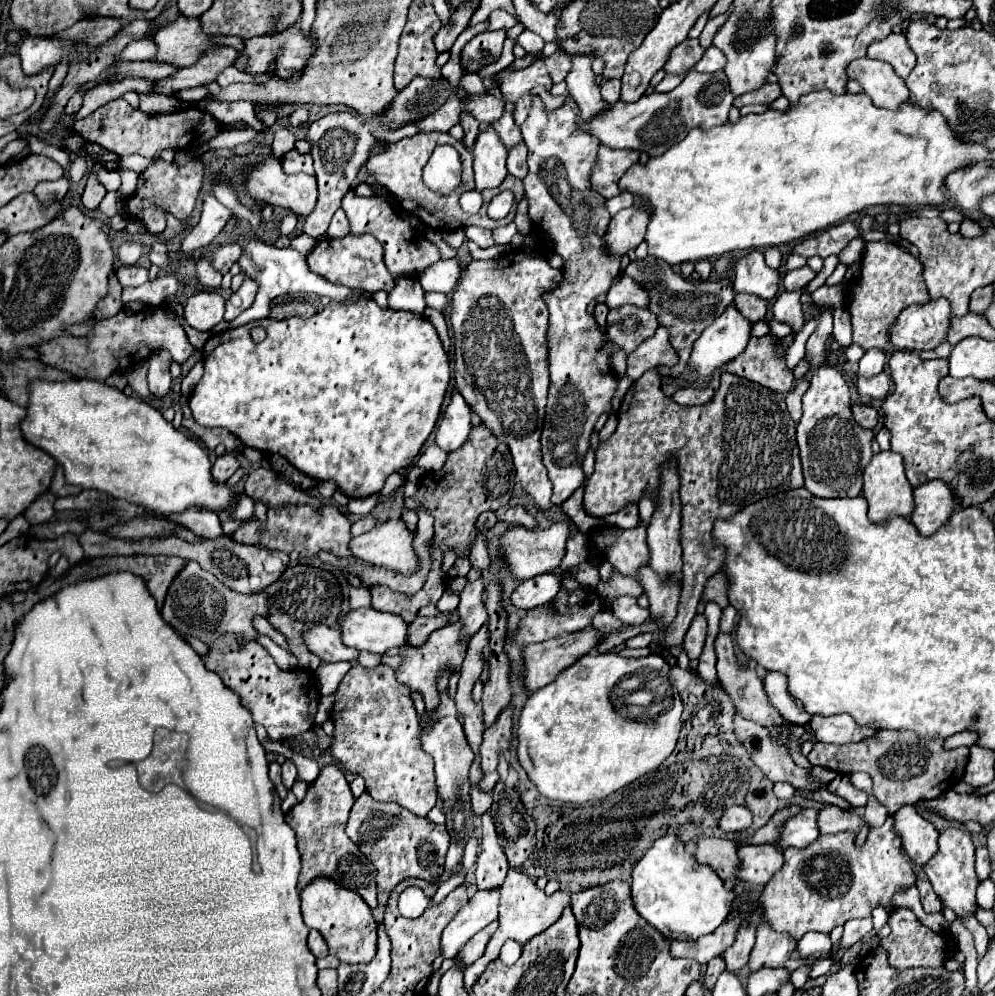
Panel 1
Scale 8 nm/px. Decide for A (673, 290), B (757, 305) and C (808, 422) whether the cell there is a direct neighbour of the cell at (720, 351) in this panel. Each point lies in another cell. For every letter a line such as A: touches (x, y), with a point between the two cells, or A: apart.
A: touches (700, 334)
B: touches (741, 315)
C: apart

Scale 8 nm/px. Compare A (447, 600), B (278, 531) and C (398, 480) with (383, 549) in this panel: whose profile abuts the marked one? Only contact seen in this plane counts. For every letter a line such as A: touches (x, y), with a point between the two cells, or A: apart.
A: apart
B: touches (350, 547)
C: apart

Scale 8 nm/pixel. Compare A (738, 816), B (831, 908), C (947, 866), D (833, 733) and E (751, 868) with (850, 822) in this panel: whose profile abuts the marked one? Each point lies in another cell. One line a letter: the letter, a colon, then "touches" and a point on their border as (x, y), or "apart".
A: apart
B: touches (838, 833)
C: apart
D: apart
E: apart

